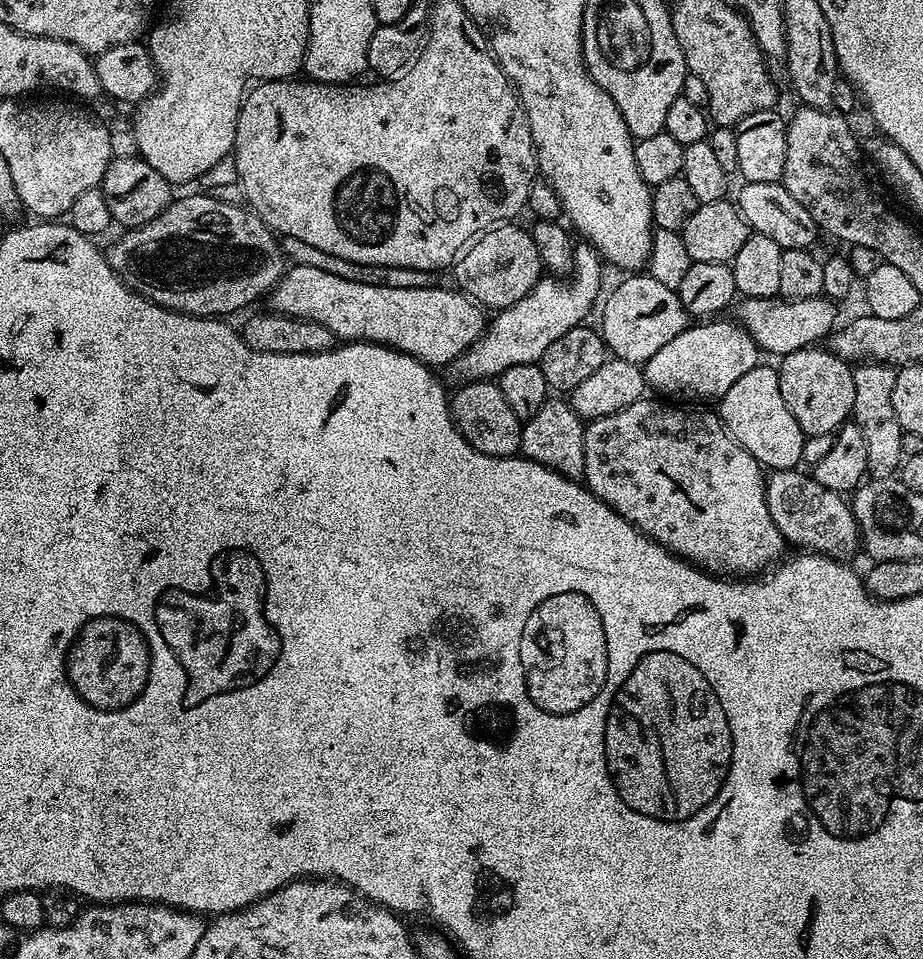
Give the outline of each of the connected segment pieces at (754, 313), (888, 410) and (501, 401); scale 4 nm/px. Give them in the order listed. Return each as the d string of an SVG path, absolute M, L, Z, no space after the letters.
M824 296L798 300L745 297L739 301L741 304L736 318L761 351L783 356L794 350L811 347L828 336L824 331L824 304L827 300Z
M860 362L853 367L854 406L851 419L862 430L862 438L866 438L866 458L868 471L873 477L888 478L899 469L904 456L902 438L905 431L900 427L894 415L894 382L897 369L891 364Z
M473 380L461 383L461 388L451 393L450 407L456 428L464 435L474 450L491 456L515 456L520 452L522 422L510 410L510 402L502 394L499 383L492 380Z

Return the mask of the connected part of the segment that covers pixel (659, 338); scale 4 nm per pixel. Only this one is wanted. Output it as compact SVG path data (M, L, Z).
M630 274L627 275L612 292L612 294L603 301L602 326L600 333L604 338L604 343L609 348L611 355L620 358L623 361L634 364L644 364L660 348L668 344L672 338L682 333L690 324L688 312L681 304L679 293L668 286L663 286L662 282L654 279L647 274Z

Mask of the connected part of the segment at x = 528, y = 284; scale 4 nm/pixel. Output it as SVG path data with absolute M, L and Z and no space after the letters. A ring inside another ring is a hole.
M505 222L487 229L454 265L456 280L460 283L457 284L459 291L472 297L485 309L499 310L514 306L514 302L531 294L532 287L540 281L542 265L538 246L534 246L531 231L518 225L516 222Z

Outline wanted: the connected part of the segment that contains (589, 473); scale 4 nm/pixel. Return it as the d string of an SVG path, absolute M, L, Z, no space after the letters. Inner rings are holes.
M648 399L636 400L625 409L620 409L606 417L598 417L585 427L584 453L586 454L586 462L584 463L583 483L597 498L606 502L606 506L610 506L622 518L629 520L639 532L646 534L654 542L663 544L672 555L681 556L683 560L687 560L689 564L694 564L703 571L713 573L721 578L752 578L771 569L785 555L786 541L784 535L778 530L778 526L774 526L774 522L770 518L770 510L766 506L766 498L764 497L765 469L724 429L724 421L715 411L691 412L693 409L688 406L677 406L672 402Z

